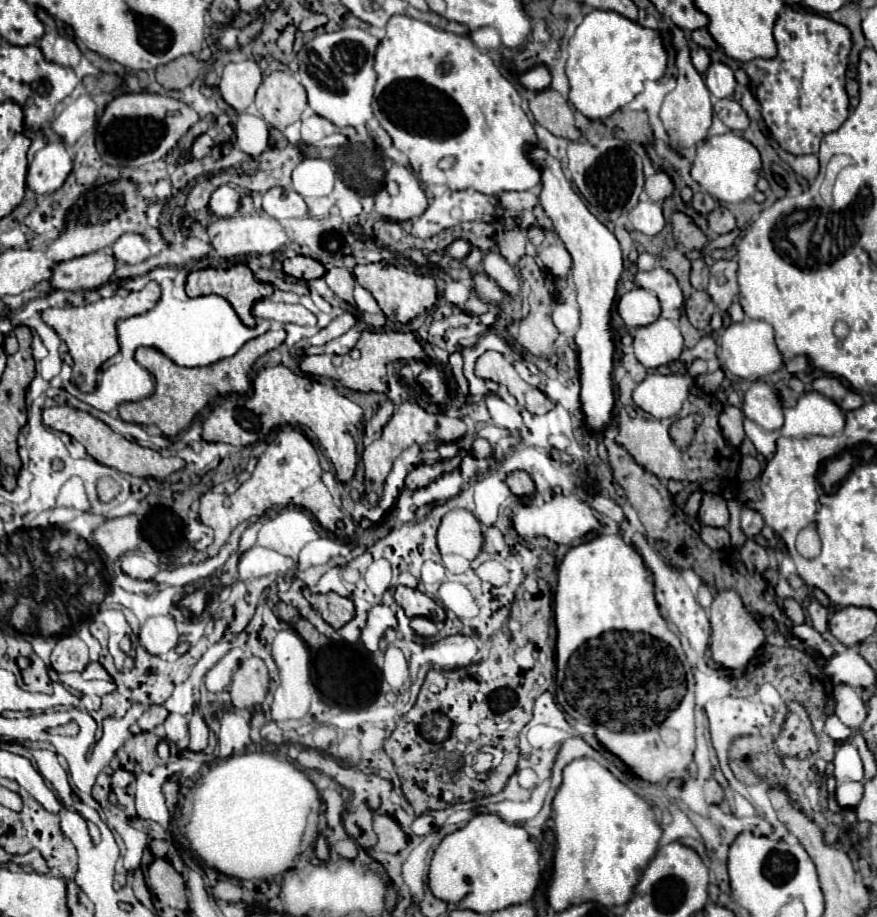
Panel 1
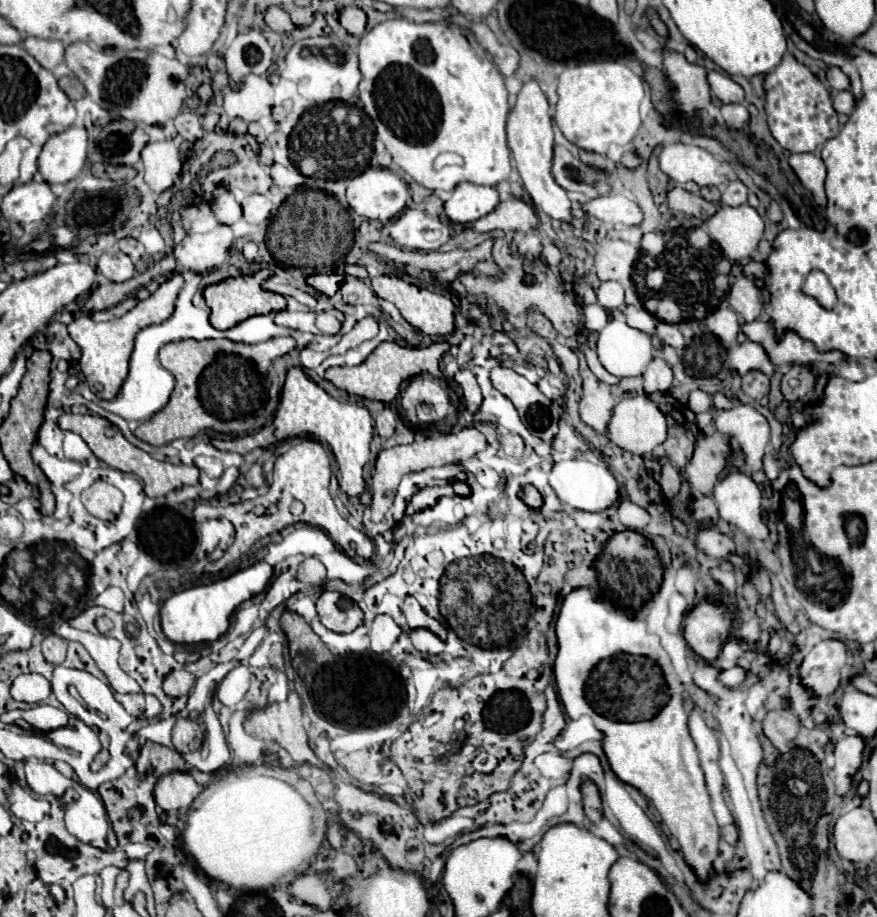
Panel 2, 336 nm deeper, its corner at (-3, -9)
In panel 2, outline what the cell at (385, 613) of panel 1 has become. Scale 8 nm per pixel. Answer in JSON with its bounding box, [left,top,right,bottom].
[370,614,400,654]

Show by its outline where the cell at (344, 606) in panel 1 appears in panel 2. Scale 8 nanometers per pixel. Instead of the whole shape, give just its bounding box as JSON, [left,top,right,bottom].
[316,592,362,632]

